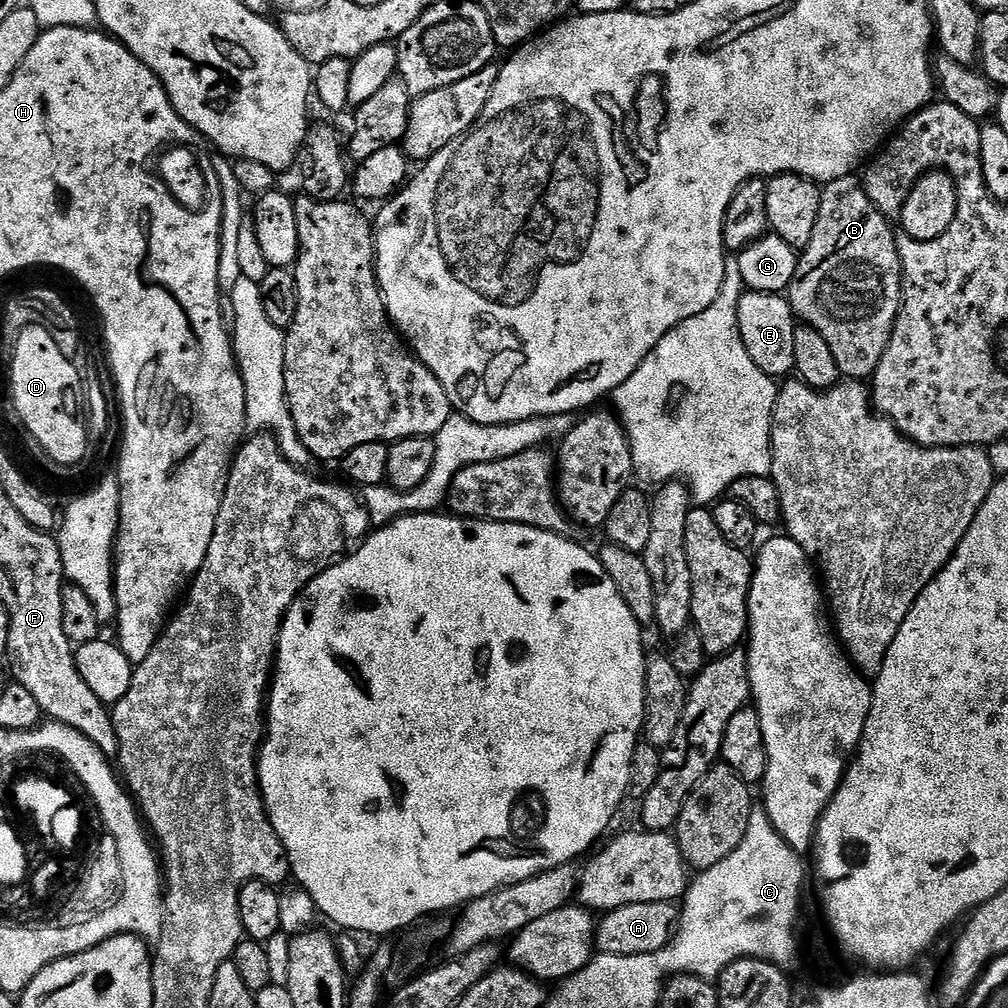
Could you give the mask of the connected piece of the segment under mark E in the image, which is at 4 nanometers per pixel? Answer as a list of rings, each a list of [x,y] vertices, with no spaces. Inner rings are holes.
[[[745,291],[738,302],[738,330],[746,346],[746,354],[754,358],[754,366],[773,378],[788,378],[794,372],[794,334],[798,327],[792,307],[783,295],[775,292]]]

